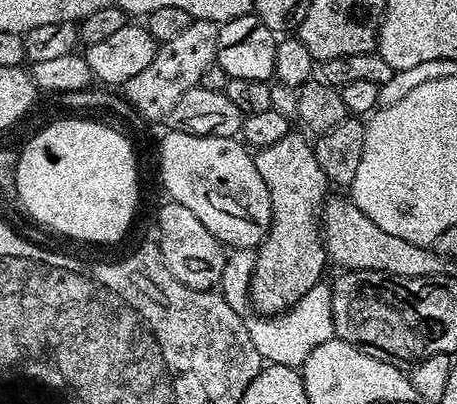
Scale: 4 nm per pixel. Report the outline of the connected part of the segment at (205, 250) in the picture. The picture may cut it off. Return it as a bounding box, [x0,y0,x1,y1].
[157,201,226,291]

